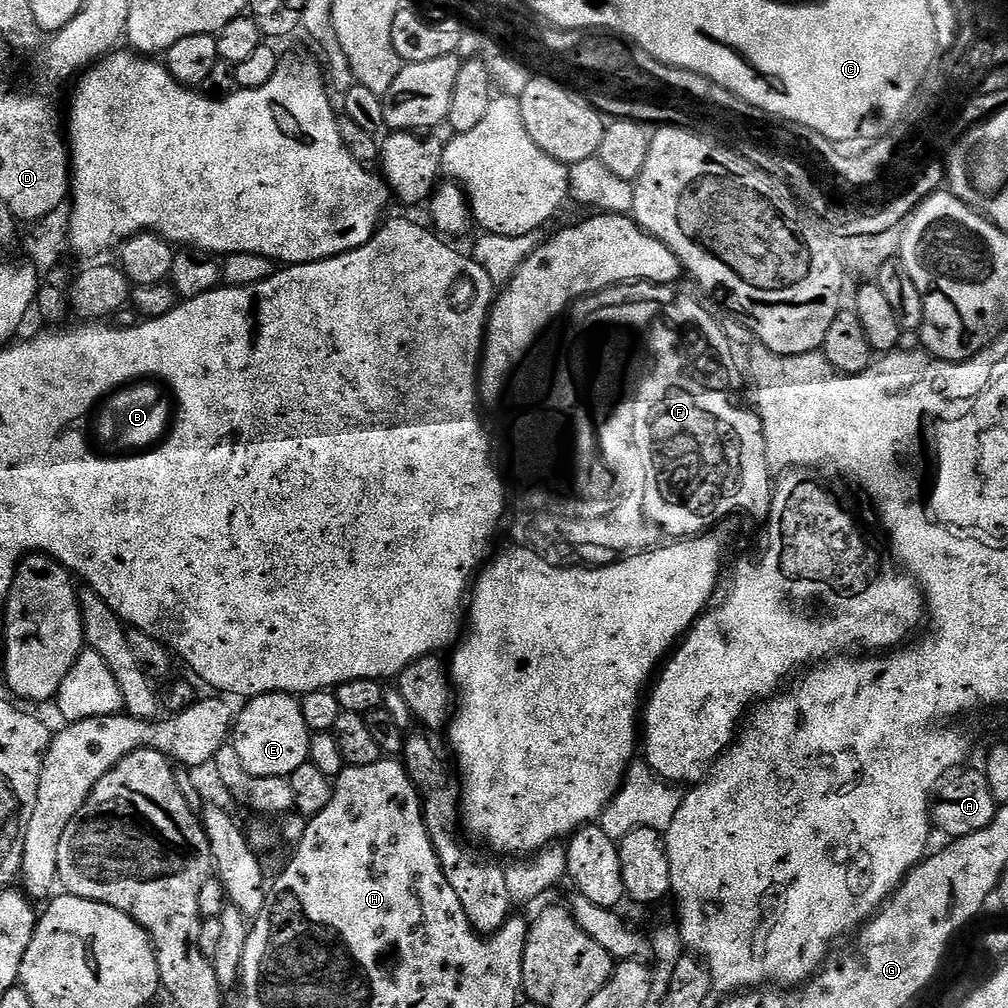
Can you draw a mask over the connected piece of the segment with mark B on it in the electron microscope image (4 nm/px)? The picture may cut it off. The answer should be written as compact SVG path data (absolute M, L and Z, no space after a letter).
M139 371L129 382L119 381L114 390L93 403L74 422L74 432L79 434L84 447L95 457L102 457L107 464L121 462L134 465L147 457L162 452L160 446L166 440L166 422L174 420L170 400L178 394L176 382L169 375Z

